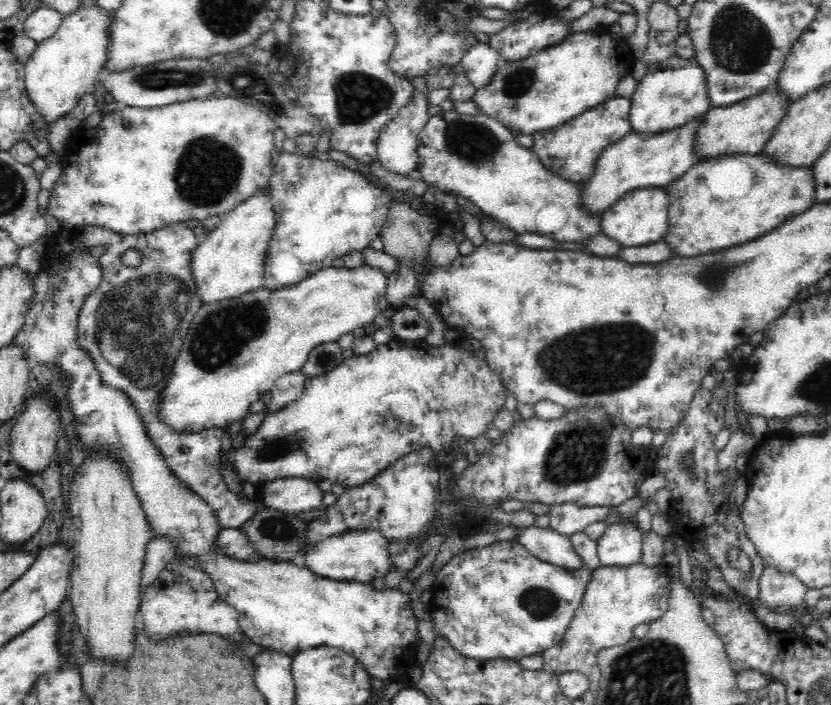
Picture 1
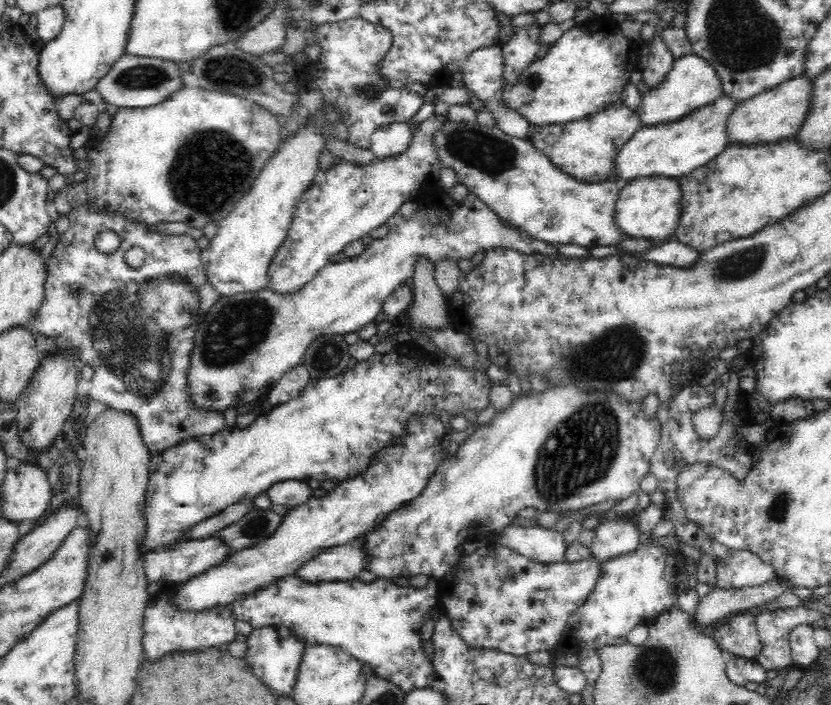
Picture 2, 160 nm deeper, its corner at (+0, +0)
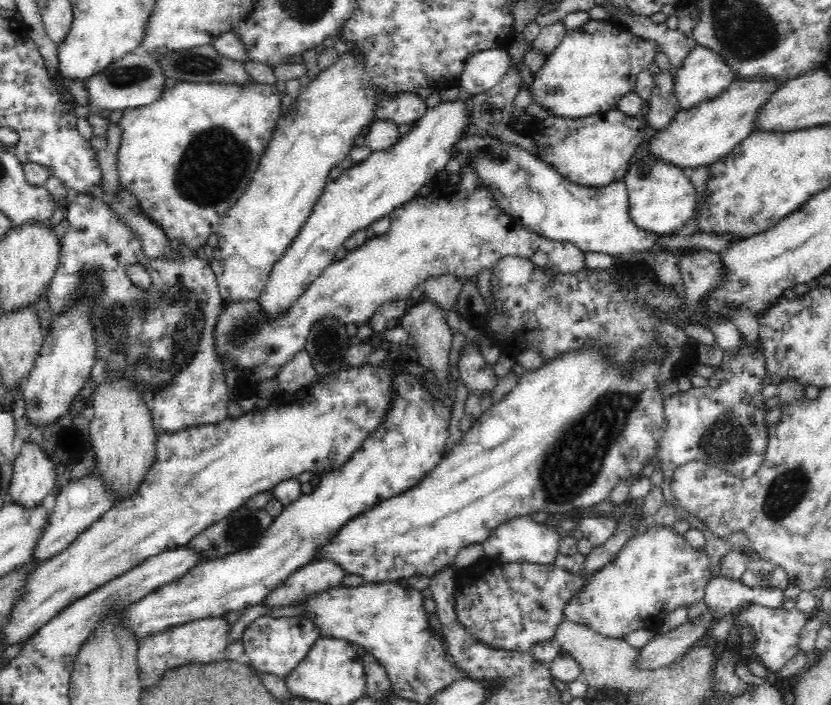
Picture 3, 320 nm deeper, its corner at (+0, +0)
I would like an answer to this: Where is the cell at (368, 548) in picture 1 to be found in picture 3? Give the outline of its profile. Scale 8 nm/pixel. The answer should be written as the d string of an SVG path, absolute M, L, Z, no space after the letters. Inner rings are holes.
M330 559L314 560L293 572L280 586L263 600L268 610L290 606L295 601L306 600L315 594L326 592L327 589L340 586L345 575L341 565Z

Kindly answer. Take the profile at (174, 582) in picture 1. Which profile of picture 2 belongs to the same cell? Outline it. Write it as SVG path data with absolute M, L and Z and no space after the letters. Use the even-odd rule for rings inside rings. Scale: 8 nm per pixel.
M155 581L147 587L150 602L143 618L142 659L162 660L166 652L198 652L198 648L214 648L234 641L236 629L231 606L219 606L195 613L193 610L180 610L172 604L172 596L182 582Z

